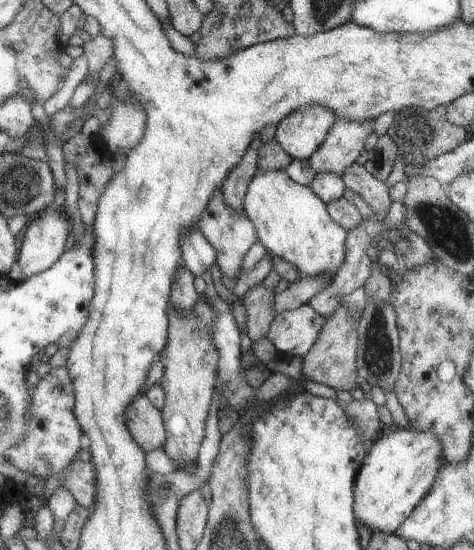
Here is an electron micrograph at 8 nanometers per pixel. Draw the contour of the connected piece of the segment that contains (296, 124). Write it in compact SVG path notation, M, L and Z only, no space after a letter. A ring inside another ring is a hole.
M315 105L299 107L280 120L273 138L290 159L307 160L336 122L331 110Z

